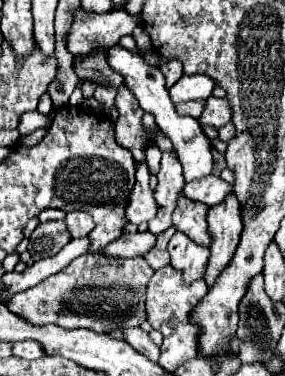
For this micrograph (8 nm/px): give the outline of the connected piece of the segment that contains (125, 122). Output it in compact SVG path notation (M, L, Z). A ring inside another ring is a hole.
M126 85L118 87L118 95L116 95L116 107L120 111L120 117L116 121L116 143L126 147L136 163L144 163L146 155L144 151L156 143L156 129L146 129L142 125L142 115L144 111L140 109L136 97L132 97L132 93L128 93Z

